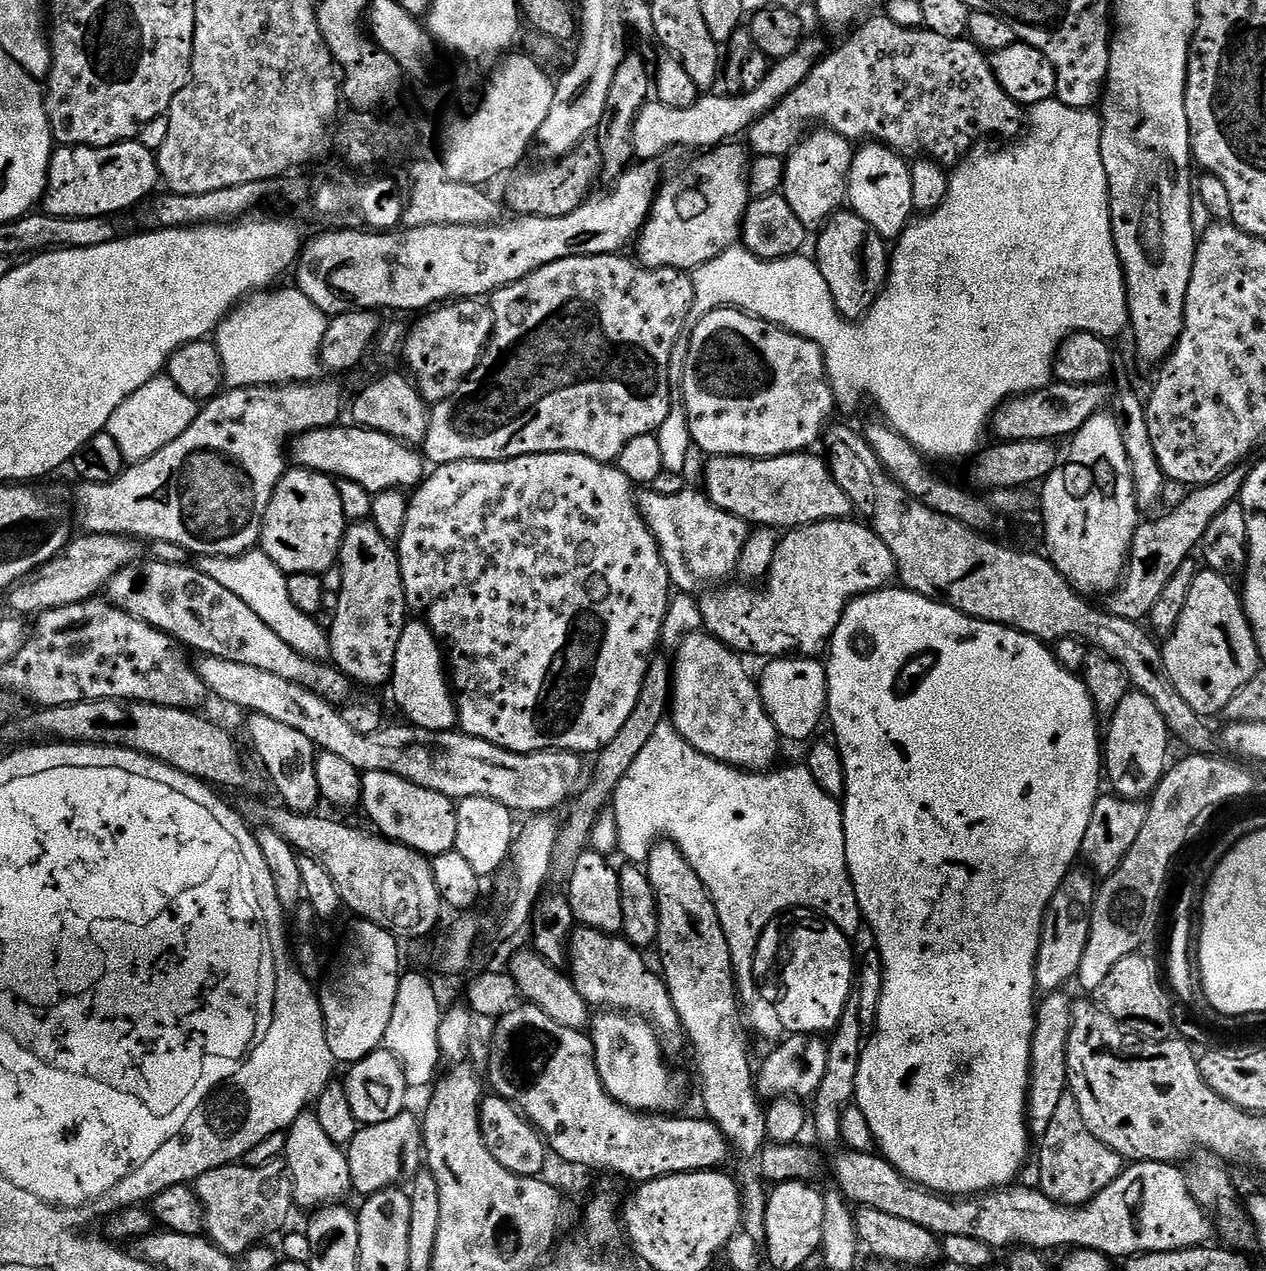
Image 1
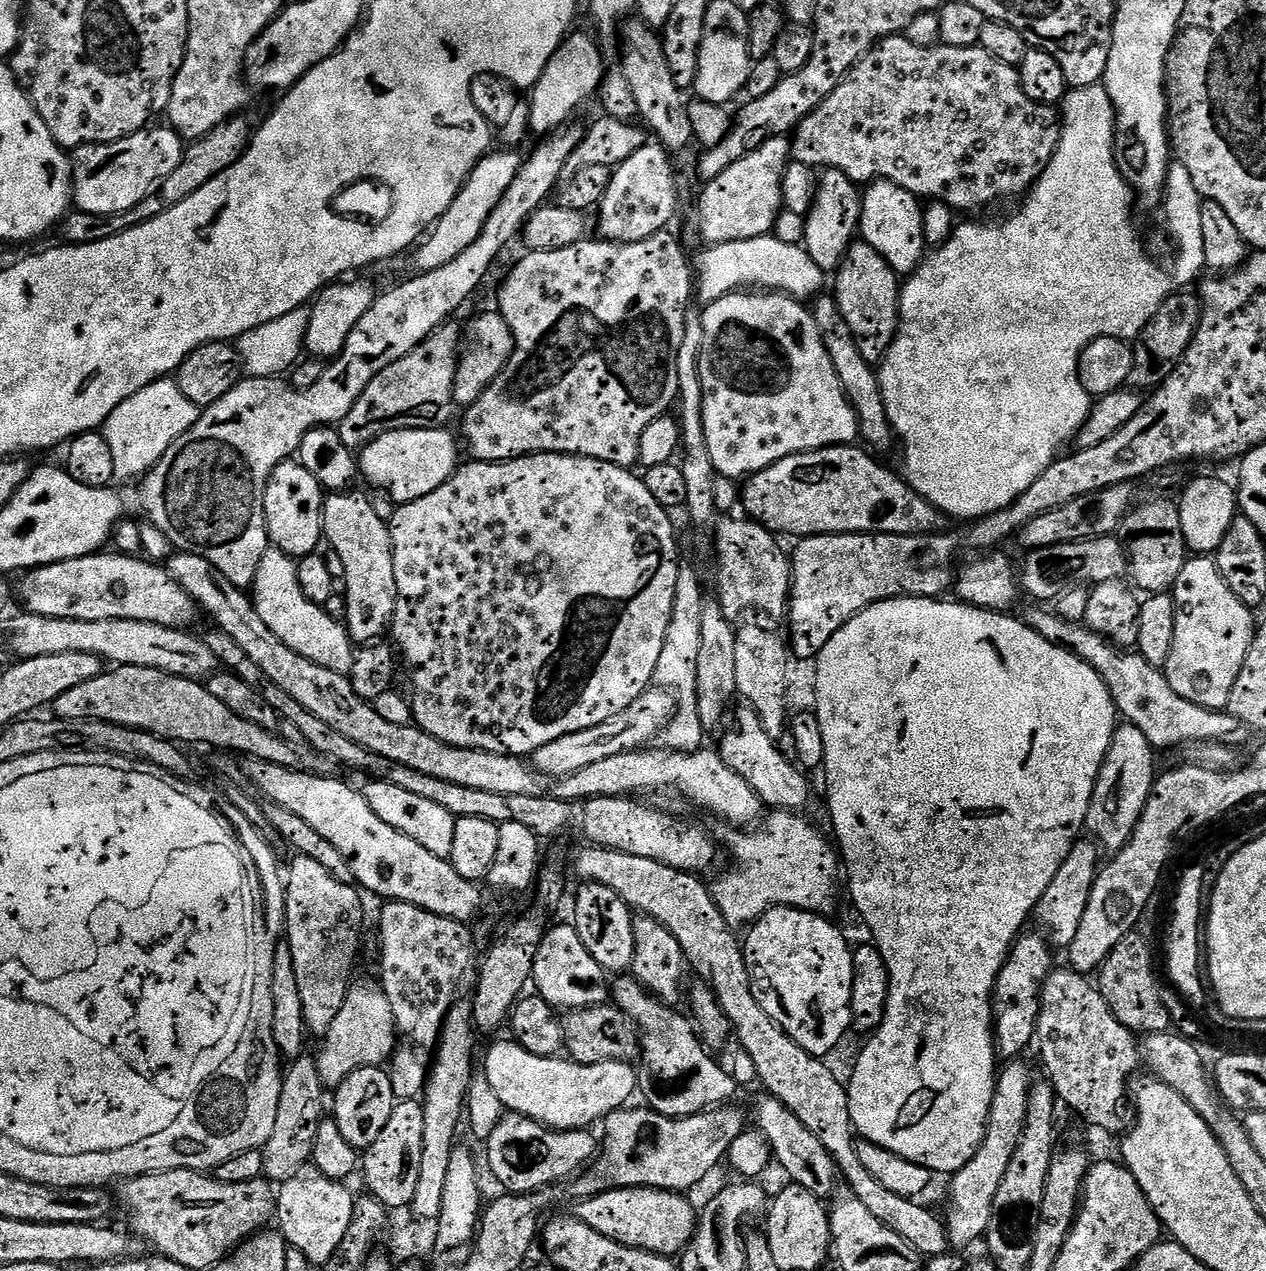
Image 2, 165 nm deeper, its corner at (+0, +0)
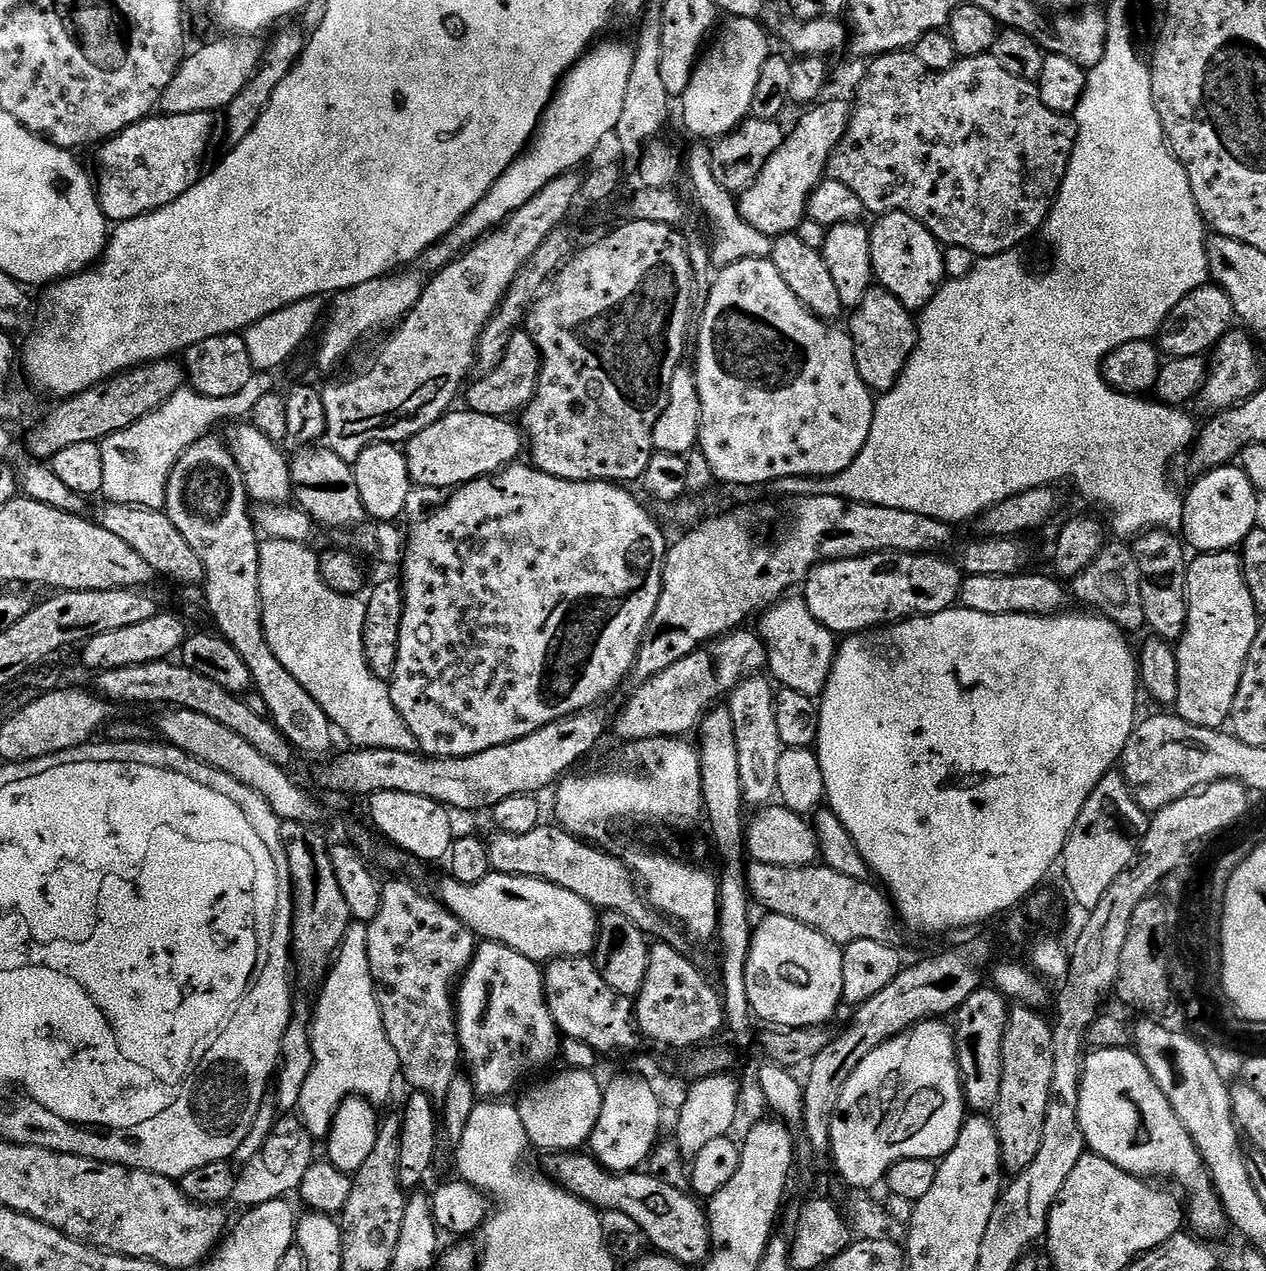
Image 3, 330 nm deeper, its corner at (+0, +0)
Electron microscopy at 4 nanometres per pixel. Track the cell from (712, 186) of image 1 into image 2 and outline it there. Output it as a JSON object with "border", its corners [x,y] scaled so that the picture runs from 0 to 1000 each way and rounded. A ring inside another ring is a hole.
{"border":[[[612,107],[606,110],[599,118],[591,120],[580,131],[573,131],[567,140],[555,146],[556,152],[553,154],[553,186],[557,193],[573,192],[584,189],[597,189],[607,185],[613,179],[613,172],[618,165],[618,140],[622,133],[626,114],[622,107]]]}

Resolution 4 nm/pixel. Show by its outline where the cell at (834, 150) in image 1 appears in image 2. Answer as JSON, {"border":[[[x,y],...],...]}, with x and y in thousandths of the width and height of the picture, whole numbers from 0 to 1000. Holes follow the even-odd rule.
{"border":[[[654,134],[647,139],[645,158],[635,171],[637,184],[633,194],[640,200],[640,203],[643,203],[643,209],[648,211],[652,216],[660,215],[663,212],[671,194],[677,188],[679,182],[680,157],[680,149],[674,142],[668,140],[668,137]]]}

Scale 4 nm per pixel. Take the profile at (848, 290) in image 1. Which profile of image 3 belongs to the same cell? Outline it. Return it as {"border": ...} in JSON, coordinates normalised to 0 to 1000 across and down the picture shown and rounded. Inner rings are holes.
{"border":[[[690,226],[684,231],[679,242],[672,246],[673,258],[671,264],[675,269],[675,282],[678,288],[678,294],[681,294],[681,301],[688,305],[690,309],[697,310],[707,304],[713,296],[720,276],[727,268],[725,252],[723,248],[706,231],[699,227]]]}

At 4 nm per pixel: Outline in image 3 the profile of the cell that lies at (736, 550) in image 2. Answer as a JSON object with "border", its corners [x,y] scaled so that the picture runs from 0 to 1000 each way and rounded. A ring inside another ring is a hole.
{"border":[[[632,467],[620,469],[606,479],[600,488],[599,500],[607,508],[606,528],[609,534],[616,541],[623,541],[642,549],[650,548],[657,526],[660,522],[661,498],[649,493],[649,489],[640,483],[638,474]]]}

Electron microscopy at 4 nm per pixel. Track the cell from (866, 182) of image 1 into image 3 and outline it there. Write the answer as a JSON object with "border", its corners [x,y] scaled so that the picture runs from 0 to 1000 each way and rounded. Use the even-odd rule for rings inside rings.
{"border":[[[704,167],[694,171],[691,175],[687,179],[687,197],[694,226],[706,231],[712,241],[719,244],[729,244],[747,220],[746,195],[728,175],[715,167]]]}

